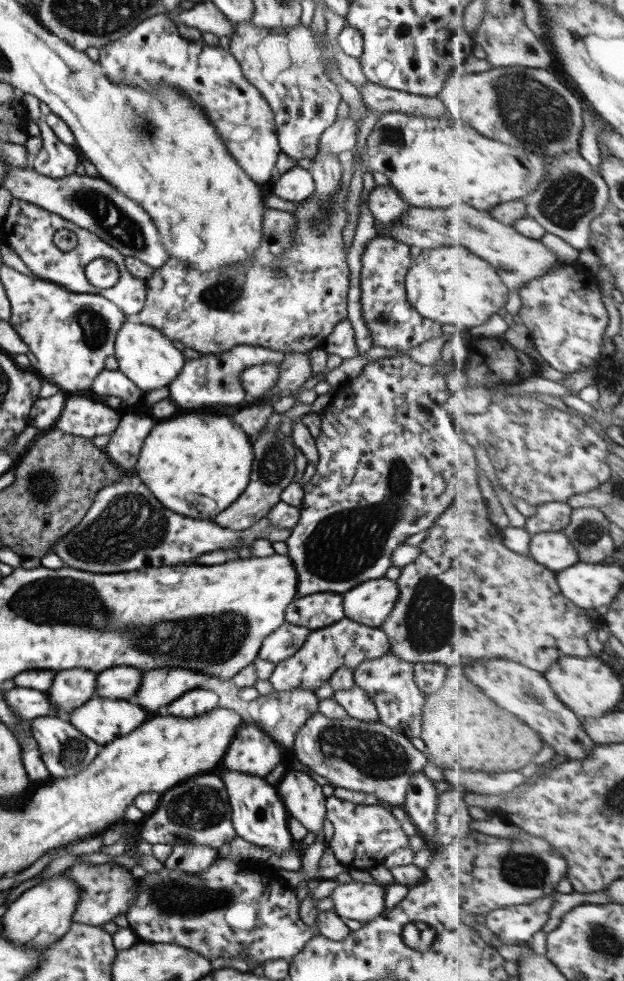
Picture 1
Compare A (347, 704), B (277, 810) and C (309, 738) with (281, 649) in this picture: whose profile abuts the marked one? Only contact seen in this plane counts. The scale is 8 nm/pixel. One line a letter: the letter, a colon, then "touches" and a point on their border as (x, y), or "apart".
A: apart
B: apart
C: apart

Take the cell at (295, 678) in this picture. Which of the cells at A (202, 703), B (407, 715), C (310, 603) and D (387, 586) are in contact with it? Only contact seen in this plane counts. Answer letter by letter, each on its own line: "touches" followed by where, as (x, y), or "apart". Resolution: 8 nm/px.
A: apart
B: touches (370, 659)
C: touches (327, 625)
D: touches (360, 623)

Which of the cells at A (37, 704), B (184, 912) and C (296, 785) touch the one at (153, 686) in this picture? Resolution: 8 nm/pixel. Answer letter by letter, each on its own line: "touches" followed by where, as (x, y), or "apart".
A: apart
B: apart
C: apart

